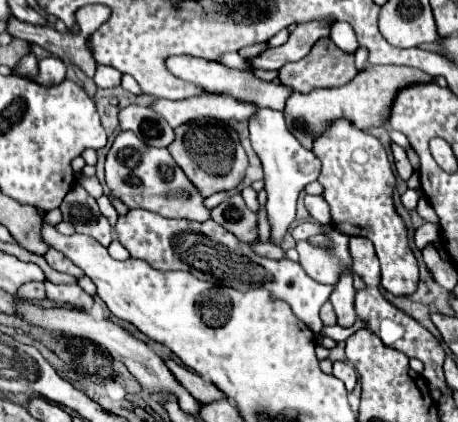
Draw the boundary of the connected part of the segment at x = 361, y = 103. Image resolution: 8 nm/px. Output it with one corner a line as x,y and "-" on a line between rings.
367,65
357,77
341,87
331,89
313,89
311,93
291,93
285,105
285,121
287,129
301,141
301,145
309,147
321,133
335,121
347,119
355,129
367,131
369,127
381,127
387,123
393,101
397,93
411,85
435,83
435,77
413,67
397,67
397,65

